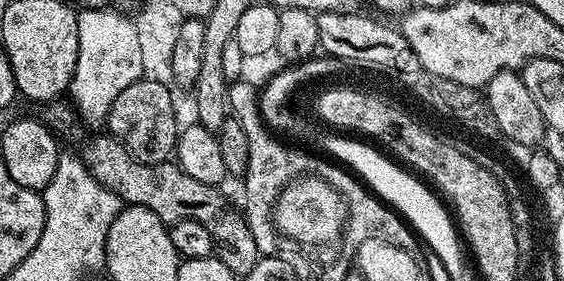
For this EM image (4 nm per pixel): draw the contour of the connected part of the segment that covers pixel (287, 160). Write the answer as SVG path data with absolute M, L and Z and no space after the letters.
M252 128L246 134L246 196L250 203L246 206L244 217L252 229L252 234L260 242L266 242L276 235L273 219L273 205L277 202L286 179L293 180L301 175L308 166L306 156L298 149L286 146L262 128Z

